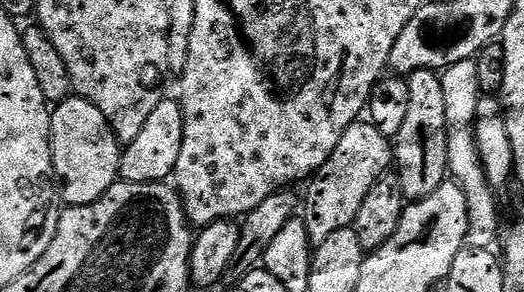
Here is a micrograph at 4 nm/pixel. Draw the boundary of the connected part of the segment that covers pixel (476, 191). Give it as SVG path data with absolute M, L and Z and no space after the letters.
M472 60L455 63L442 71L442 90L444 91L445 116L447 128L448 173L465 190L469 206L469 230L467 244L475 248L488 248L494 245L499 228L499 210L495 200L496 193L487 180L484 166L480 160L475 138L475 123L478 120L477 106L483 97L479 84L478 63Z

